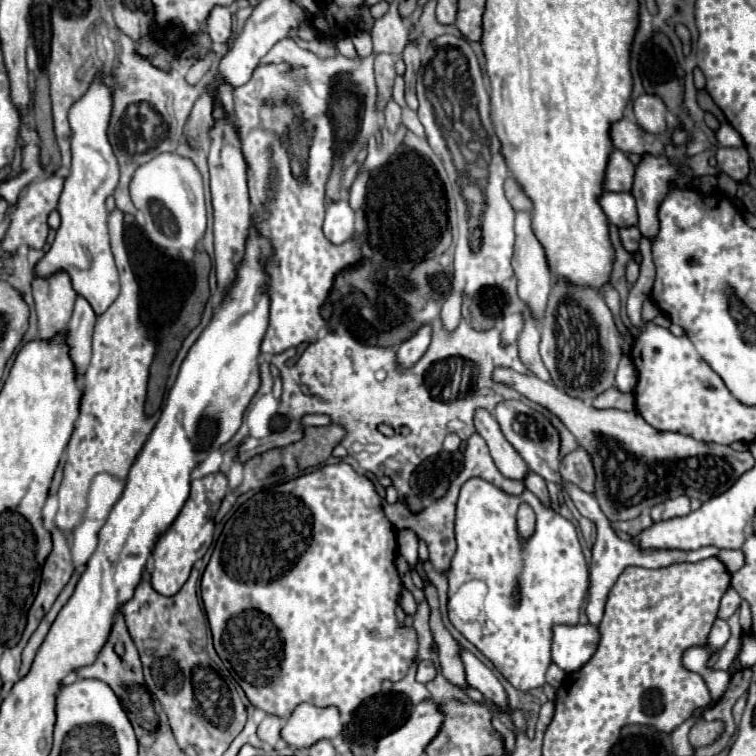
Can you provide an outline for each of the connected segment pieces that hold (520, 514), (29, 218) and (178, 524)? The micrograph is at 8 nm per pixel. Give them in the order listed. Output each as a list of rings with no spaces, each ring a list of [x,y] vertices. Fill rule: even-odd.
[[[523,503],[519,507],[519,511],[517,511],[517,527],[519,527],[519,533],[521,533],[523,539],[527,539],[527,537],[533,535],[533,529],[535,529],[535,513],[533,513],[533,509],[527,503]]]
[[[45,177],[45,181],[39,181],[39,183],[31,183],[23,189],[17,205],[13,207],[13,213],[11,213],[11,223],[9,223],[9,229],[5,233],[5,237],[1,239],[1,245],[7,253],[15,253],[23,243],[27,247],[33,247],[33,249],[43,249],[45,241],[47,241],[47,233],[49,233],[49,225],[47,225],[47,217],[49,213],[57,207],[59,203],[59,195],[63,191],[63,177]]]
[[[223,473],[205,475],[201,479],[195,479],[191,483],[191,493],[187,503],[183,505],[177,519],[169,525],[167,531],[163,531],[153,547],[153,573],[151,583],[153,589],[161,595],[175,595],[181,585],[187,581],[191,567],[197,559],[205,555],[205,551],[211,547],[213,531],[211,531],[211,517],[217,513],[223,497],[227,491],[227,477]],[[157,561],[157,565],[155,565]]]

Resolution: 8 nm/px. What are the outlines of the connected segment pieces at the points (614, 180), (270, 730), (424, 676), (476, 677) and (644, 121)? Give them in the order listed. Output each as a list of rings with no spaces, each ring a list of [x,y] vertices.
[[[615,149],[611,153],[609,165],[607,165],[607,173],[605,173],[605,189],[607,191],[631,191],[631,183],[635,177],[635,165],[629,161],[629,157]]]
[[[267,715],[259,727],[257,727],[257,735],[263,743],[269,743],[269,745],[275,745],[279,741],[279,731],[281,731],[281,719],[275,717],[275,715]]]
[[[419,661],[419,665],[417,665],[417,677],[415,677],[419,683],[431,681],[435,675],[437,675],[437,671],[435,671],[431,661]]]
[[[461,649],[461,661],[463,661],[463,667],[465,667],[465,679],[467,679],[469,687],[479,689],[497,707],[505,709],[507,707],[507,693],[505,693],[503,685],[499,683],[499,679],[491,673],[491,669],[485,663],[481,663],[467,649]]]
[[[657,95],[637,97],[633,103],[633,111],[639,127],[643,127],[647,133],[661,135],[667,131],[667,121],[665,121],[667,107]]]

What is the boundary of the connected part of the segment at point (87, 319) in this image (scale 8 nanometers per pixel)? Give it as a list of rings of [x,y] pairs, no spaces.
[[[77,297],[73,317],[67,325],[67,345],[71,361],[75,363],[75,377],[81,381],[91,359],[91,335],[95,327],[95,313],[83,297]]]

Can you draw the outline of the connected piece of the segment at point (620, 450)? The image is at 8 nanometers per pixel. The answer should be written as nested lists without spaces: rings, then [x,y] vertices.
[[[497,367],[493,371],[493,379],[497,383],[507,383],[529,401],[549,409],[577,437],[577,443],[587,449],[597,473],[593,495],[609,521],[635,519],[653,505],[679,495],[707,501],[725,493],[745,471],[755,465],[749,451],[739,453],[727,445],[697,441],[681,433],[657,431],[635,411],[595,409],[581,399],[569,397],[555,385],[537,379],[535,375],[523,375],[511,371],[509,367]]]

